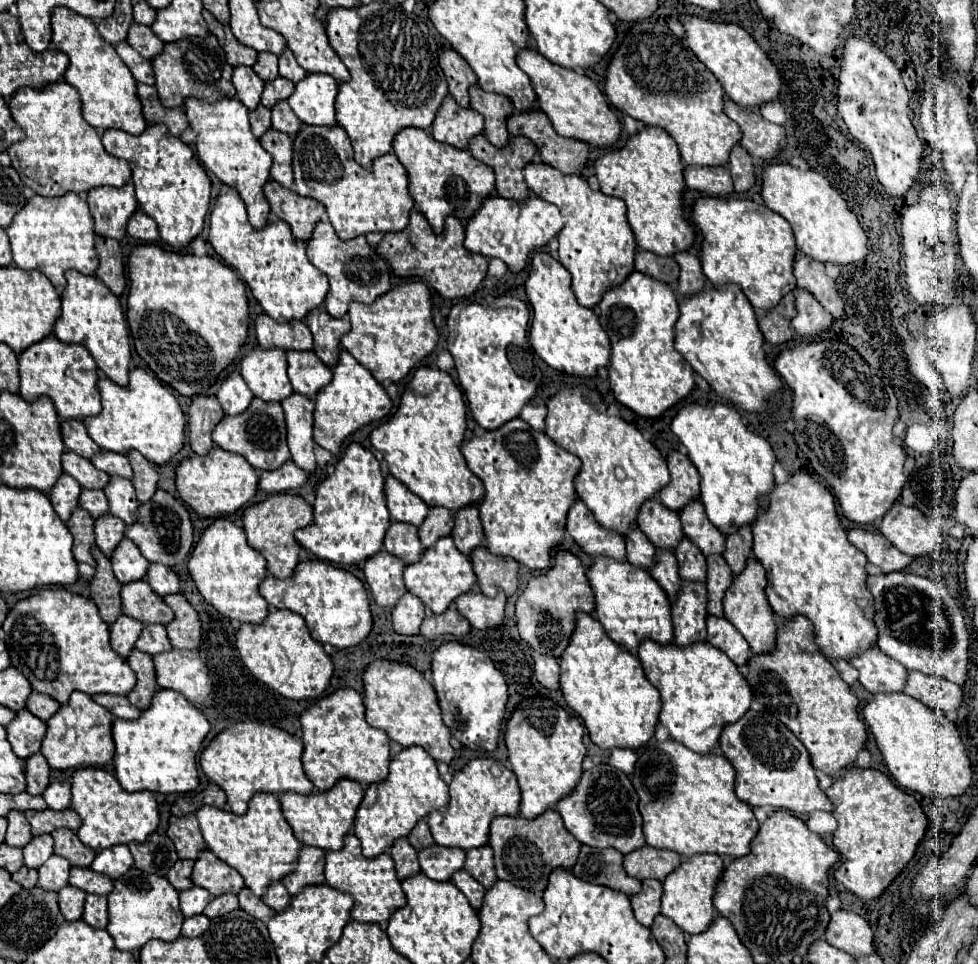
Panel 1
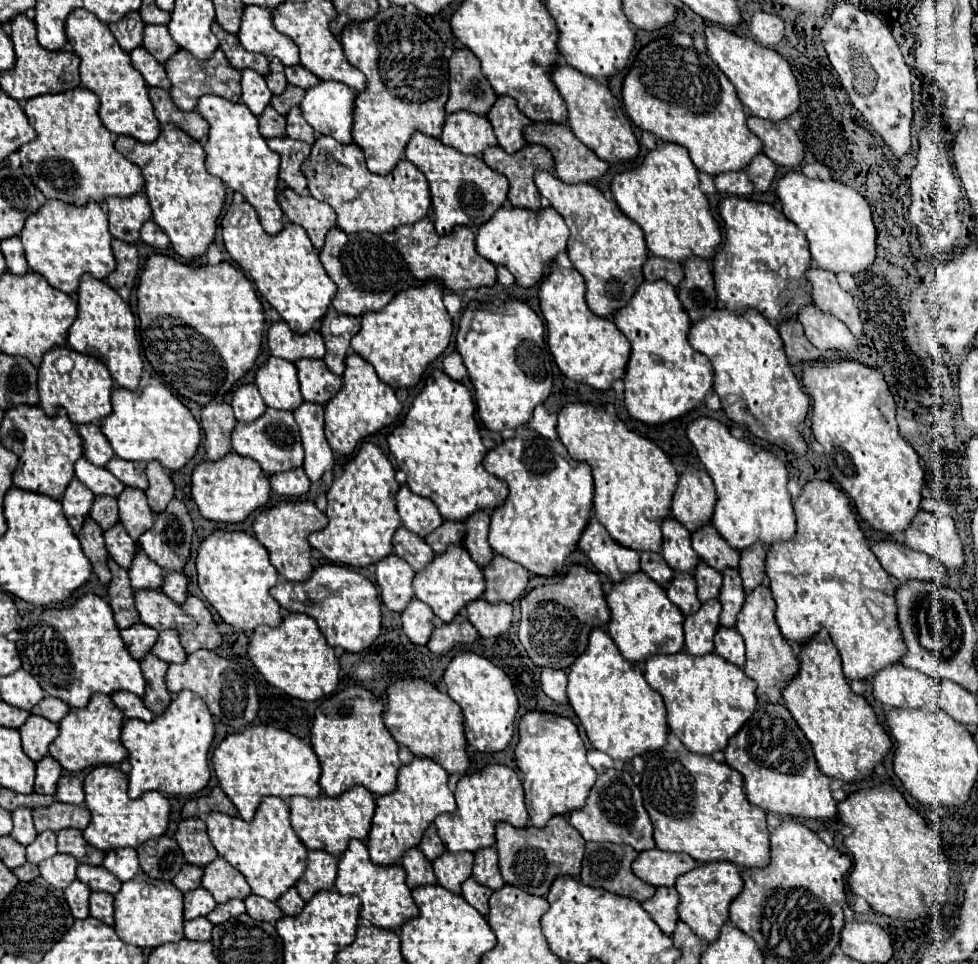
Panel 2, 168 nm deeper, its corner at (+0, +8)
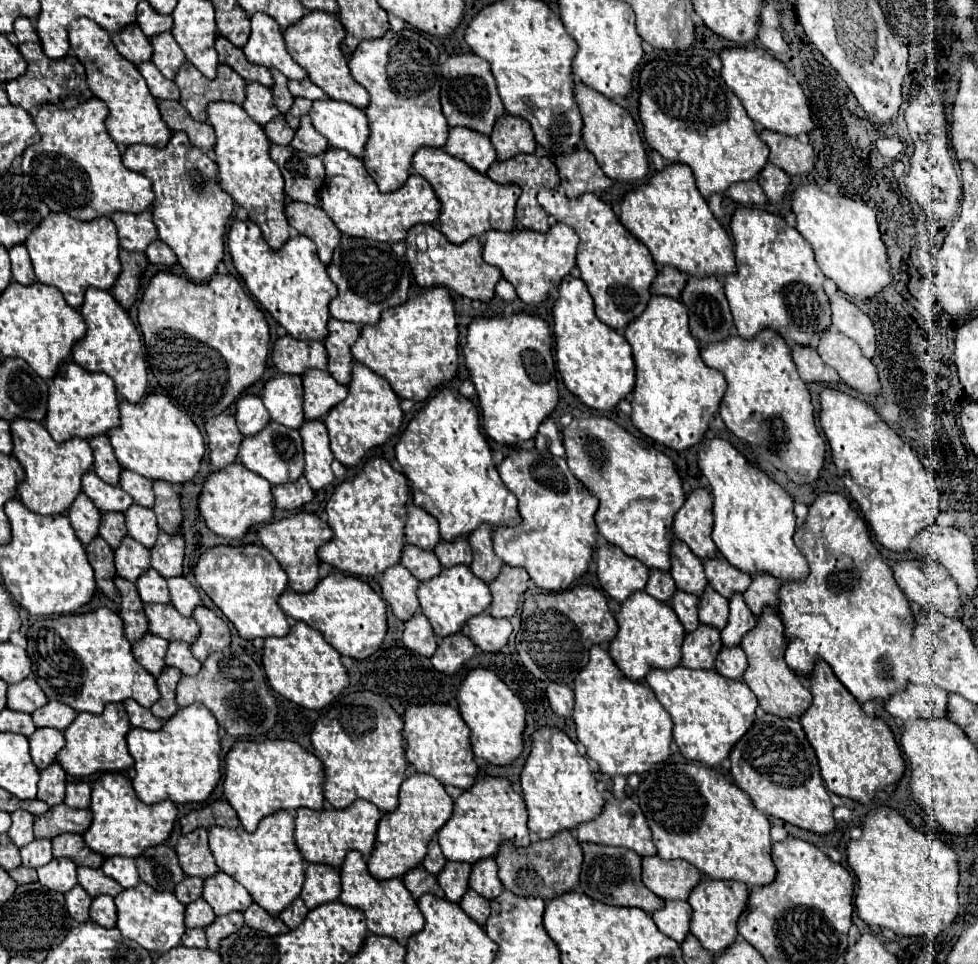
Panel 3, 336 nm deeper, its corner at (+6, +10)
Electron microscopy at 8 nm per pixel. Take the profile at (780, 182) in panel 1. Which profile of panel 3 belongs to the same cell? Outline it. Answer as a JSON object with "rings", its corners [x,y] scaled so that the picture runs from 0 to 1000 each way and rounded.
{"rings":[[[827,190],[817,192],[809,200],[809,217],[813,221],[813,238],[829,252],[837,279],[854,291],[858,302],[874,310],[887,310],[913,291],[895,219],[884,211],[864,202],[848,202],[833,190]]]}

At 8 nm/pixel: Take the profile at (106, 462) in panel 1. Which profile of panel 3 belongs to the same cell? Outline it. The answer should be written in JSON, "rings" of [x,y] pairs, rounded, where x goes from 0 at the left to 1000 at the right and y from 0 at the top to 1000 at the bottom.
{"rings":[[[124,489],[124,495],[122,495],[122,505],[132,511],[136,516],[136,520],[140,524],[146,524],[146,526],[154,526],[156,524],[156,507],[154,507],[154,499],[136,491],[136,489]]]}

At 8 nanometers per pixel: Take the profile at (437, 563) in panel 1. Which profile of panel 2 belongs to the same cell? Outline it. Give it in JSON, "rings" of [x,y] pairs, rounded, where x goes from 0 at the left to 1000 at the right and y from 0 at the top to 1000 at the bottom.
{"rings":[[[461,565],[453,576],[447,576],[433,592],[424,596],[422,611],[424,611],[424,619],[437,626],[453,646],[461,646],[463,640],[478,626],[492,621],[496,611],[496,599],[494,599],[494,590],[480,578],[480,574],[473,567]]]}

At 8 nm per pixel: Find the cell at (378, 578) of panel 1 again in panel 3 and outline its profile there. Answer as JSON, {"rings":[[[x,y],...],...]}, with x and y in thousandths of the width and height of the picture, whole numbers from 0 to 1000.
{"rings":[[[410,584],[398,588],[392,594],[388,607],[394,626],[410,644],[418,642],[422,636],[428,634],[428,623],[424,615],[428,603]]]}

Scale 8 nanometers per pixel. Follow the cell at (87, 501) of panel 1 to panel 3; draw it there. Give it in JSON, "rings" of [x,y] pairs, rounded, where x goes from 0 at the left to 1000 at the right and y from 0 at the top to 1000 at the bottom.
{"rings":[[[118,530],[103,532],[101,555],[103,555],[111,565],[113,565],[113,570],[118,570],[118,567],[120,567],[120,563],[124,561],[124,557],[128,557],[128,555],[130,555],[126,532],[118,532]]]}

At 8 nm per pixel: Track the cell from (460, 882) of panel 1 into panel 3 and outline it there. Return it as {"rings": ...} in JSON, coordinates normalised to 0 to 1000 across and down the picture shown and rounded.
{"rings":[[[480,922],[480,924],[471,930],[469,939],[471,939],[471,941],[475,943],[475,947],[478,947],[484,955],[488,955],[490,960],[494,960],[494,957],[498,955],[498,951],[500,951],[500,935],[494,933],[492,928],[488,928],[484,922]]]}

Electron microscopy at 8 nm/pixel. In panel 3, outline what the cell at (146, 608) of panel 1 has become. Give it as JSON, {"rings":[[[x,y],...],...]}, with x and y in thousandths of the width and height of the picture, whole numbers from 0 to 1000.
{"rings":[[[148,626],[148,638],[152,642],[152,657],[167,663],[181,663],[197,667],[203,659],[203,650],[195,640],[185,638],[175,626]]]}

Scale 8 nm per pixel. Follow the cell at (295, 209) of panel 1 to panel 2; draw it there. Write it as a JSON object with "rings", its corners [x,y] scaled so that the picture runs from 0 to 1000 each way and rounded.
{"rings":[[[289,196],[285,200],[285,213],[298,231],[308,233],[316,242],[322,258],[330,258],[334,240],[345,235],[340,217],[318,202],[304,202],[298,196]]]}

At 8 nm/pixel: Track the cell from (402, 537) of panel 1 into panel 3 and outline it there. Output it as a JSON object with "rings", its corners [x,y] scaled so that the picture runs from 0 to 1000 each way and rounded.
{"rings":[[[414,563],[412,574],[410,574],[410,584],[428,601],[435,603],[451,592],[449,580],[443,576],[443,572],[433,572],[430,567]]]}

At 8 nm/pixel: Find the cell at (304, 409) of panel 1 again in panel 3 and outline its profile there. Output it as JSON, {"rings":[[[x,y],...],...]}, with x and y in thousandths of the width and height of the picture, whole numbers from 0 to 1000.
{"rings":[[[312,435],[308,441],[310,466],[312,466],[312,489],[318,507],[330,507],[340,501],[343,493],[338,489],[340,470],[336,466],[334,445],[328,435]]]}

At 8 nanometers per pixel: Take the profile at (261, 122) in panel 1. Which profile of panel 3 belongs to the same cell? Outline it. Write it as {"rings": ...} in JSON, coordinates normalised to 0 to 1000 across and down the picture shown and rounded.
{"rings":[[[285,119],[281,121],[279,126],[275,126],[273,130],[269,130],[273,142],[277,144],[277,148],[283,148],[283,150],[296,150],[298,144],[300,144],[300,134],[291,128],[291,123]]]}

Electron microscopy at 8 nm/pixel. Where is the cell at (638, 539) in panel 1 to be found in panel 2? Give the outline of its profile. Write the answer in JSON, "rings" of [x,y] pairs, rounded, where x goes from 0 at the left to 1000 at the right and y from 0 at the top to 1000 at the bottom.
{"rings":[[[655,574],[655,592],[662,594],[676,609],[686,605],[686,599],[690,596],[674,574]]]}

